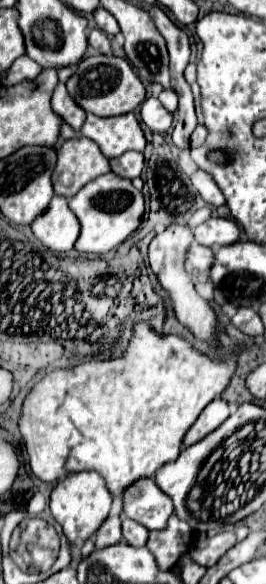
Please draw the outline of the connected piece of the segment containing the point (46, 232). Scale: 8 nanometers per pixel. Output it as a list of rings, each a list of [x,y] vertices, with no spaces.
[[[56,195],[46,213],[36,217],[36,221],[30,225],[36,239],[48,247],[50,251],[64,253],[74,247],[74,241],[80,235],[80,223],[76,215],[72,215],[68,207],[68,199]]]

